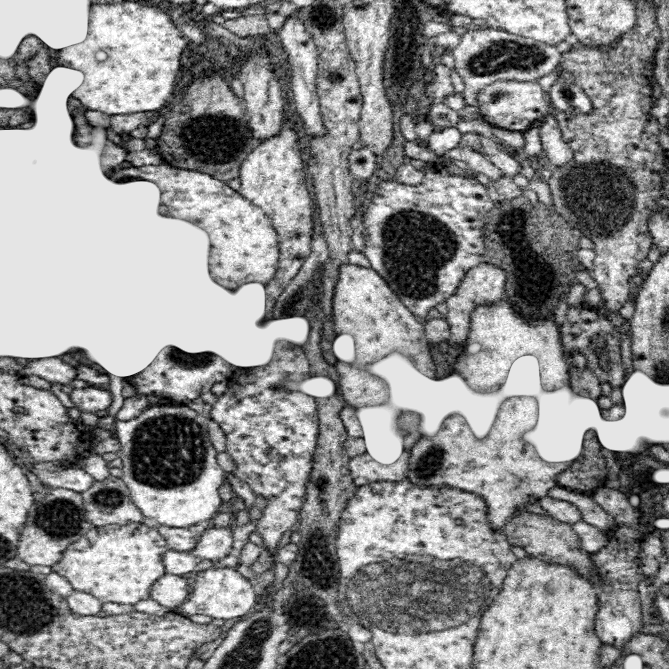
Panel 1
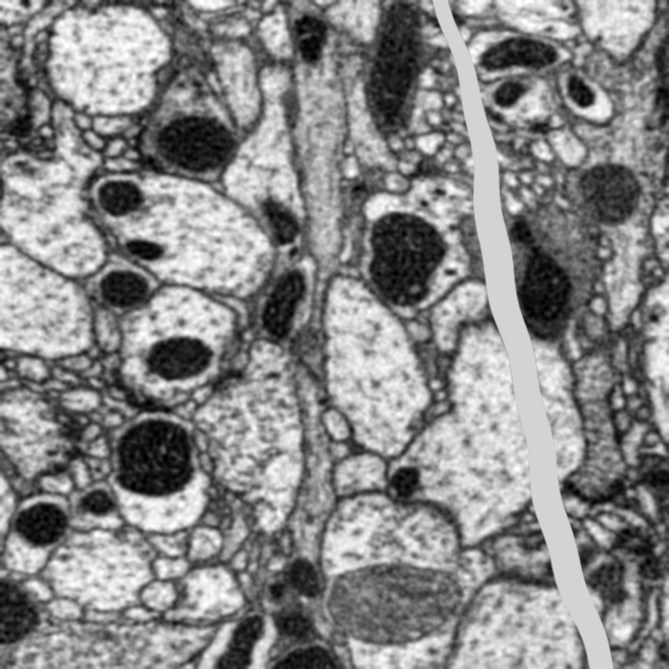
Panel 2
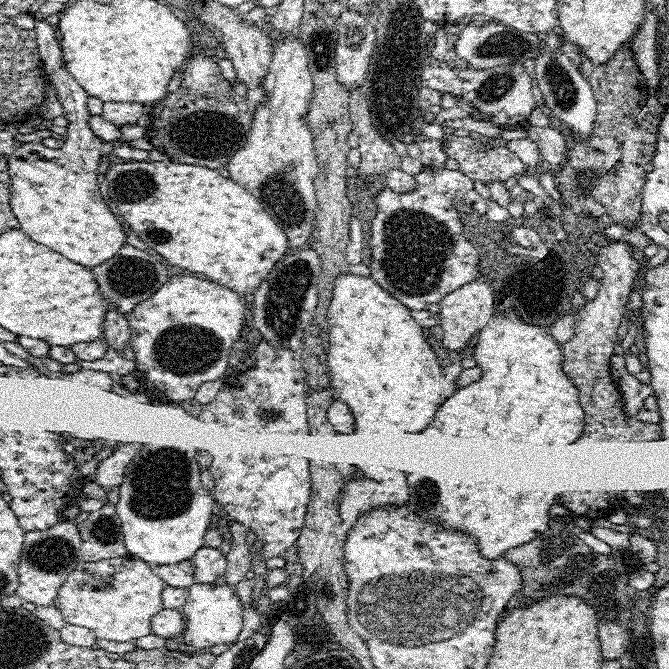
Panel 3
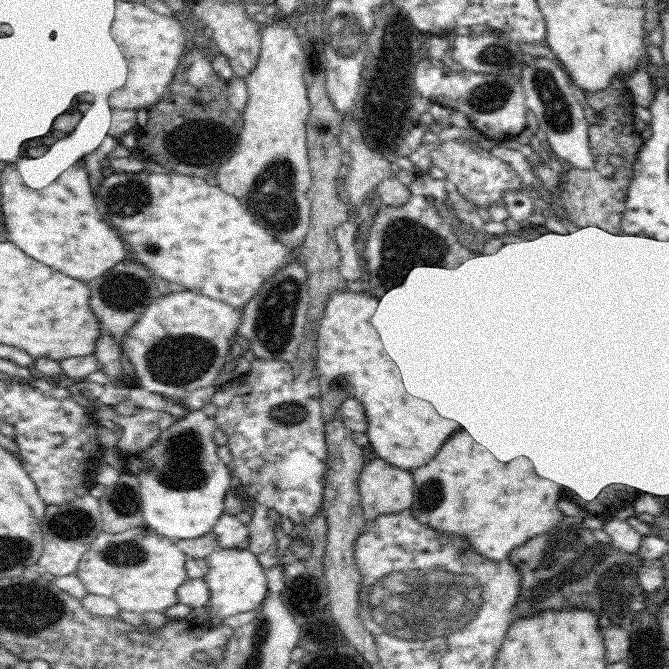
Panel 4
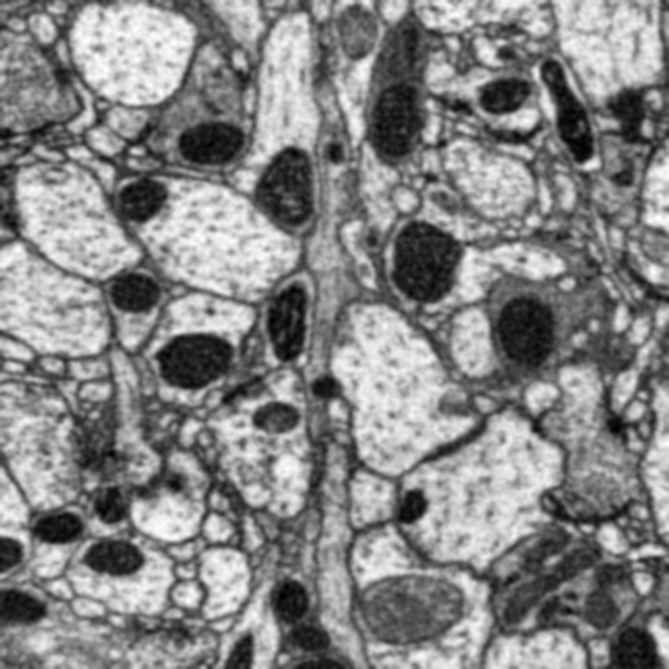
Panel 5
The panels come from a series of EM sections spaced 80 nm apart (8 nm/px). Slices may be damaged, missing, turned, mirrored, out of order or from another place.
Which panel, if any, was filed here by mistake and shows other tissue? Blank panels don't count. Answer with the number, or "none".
none

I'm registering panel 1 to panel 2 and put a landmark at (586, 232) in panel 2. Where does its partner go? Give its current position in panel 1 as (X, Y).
(574, 235)

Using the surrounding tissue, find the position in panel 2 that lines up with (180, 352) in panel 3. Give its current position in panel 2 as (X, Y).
(172, 362)

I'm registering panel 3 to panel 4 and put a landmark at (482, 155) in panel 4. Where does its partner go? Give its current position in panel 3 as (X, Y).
(489, 148)

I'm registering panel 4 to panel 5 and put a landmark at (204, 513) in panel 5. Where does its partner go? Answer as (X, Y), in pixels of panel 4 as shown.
(216, 512)

